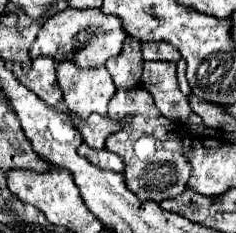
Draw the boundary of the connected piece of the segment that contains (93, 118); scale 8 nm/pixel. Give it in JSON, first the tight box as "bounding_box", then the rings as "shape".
{"bounding_box":[76,115,120,149],"shape":[[[90,115],[88,119],[80,119],[76,129],[82,133],[84,143],[94,149],[104,149],[104,141],[120,127],[120,121],[102,115]]]}

